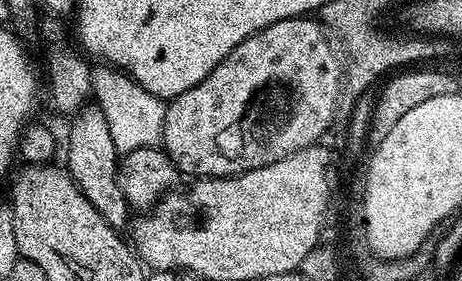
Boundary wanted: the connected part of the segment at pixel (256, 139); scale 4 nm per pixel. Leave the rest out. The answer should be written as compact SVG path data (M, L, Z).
M310 16L290 17L281 23L273 23L261 31L257 31L252 37L241 42L232 53L225 55L225 59L221 59L221 63L217 63L217 67L213 67L210 75L198 81L197 87L189 87L189 91L170 98L167 101L167 110L165 111L161 148L163 152L169 155L171 162L179 168L180 174L187 176L188 173L188 178L191 179L235 177L238 173L248 173L251 169L260 169L269 163L277 163L281 159L296 153L299 146L311 141L311 138L315 137L320 129L323 129L330 117L331 106L334 105L335 88L338 85L338 70L335 59L331 56L331 51L327 49L326 42L323 41L324 37L323 26L318 20L312 19Z

